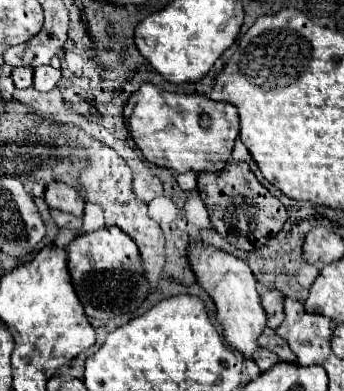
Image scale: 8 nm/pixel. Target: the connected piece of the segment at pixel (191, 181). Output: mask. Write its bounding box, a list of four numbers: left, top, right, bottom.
[177,171,197,191]

